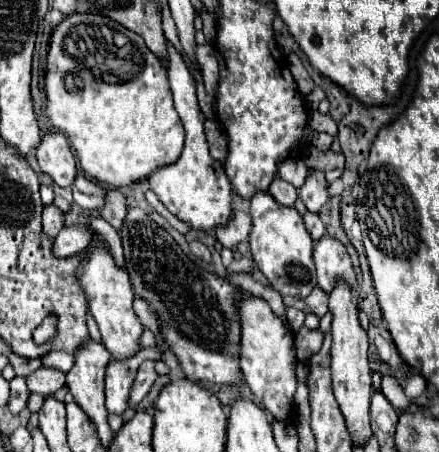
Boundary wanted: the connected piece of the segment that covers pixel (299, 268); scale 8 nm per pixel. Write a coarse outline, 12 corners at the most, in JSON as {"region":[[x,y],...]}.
{"region":[[251,198],[249,246],[281,296],[317,286],[313,240],[295,208]]}

